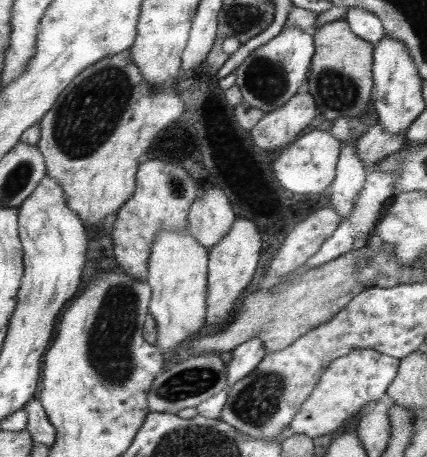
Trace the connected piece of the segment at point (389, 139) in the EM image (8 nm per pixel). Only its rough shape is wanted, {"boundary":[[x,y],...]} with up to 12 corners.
{"boundary":[[378,123],[357,139],[365,169],[402,149],[405,133]]}

